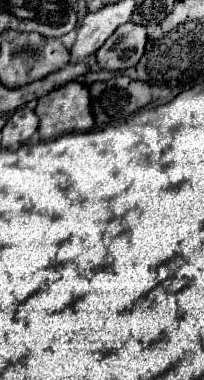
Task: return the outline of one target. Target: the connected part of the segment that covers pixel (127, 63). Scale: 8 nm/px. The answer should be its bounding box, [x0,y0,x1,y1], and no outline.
[97,22,147,70]

